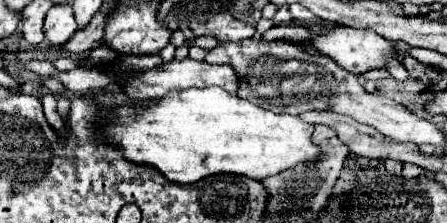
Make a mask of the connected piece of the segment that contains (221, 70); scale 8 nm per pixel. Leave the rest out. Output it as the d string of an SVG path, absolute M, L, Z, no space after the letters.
M185 58L185 60L171 60L171 62L163 64L161 68L143 72L139 76L125 78L123 86L125 86L125 92L127 92L129 98L149 100L149 98L163 98L171 92L181 92L181 90L187 90L187 88L207 88L207 86L221 86L229 94L235 94L239 90L239 78L237 78L233 66L227 66L227 64L213 66L213 64L207 64L207 62L193 60L193 58Z

